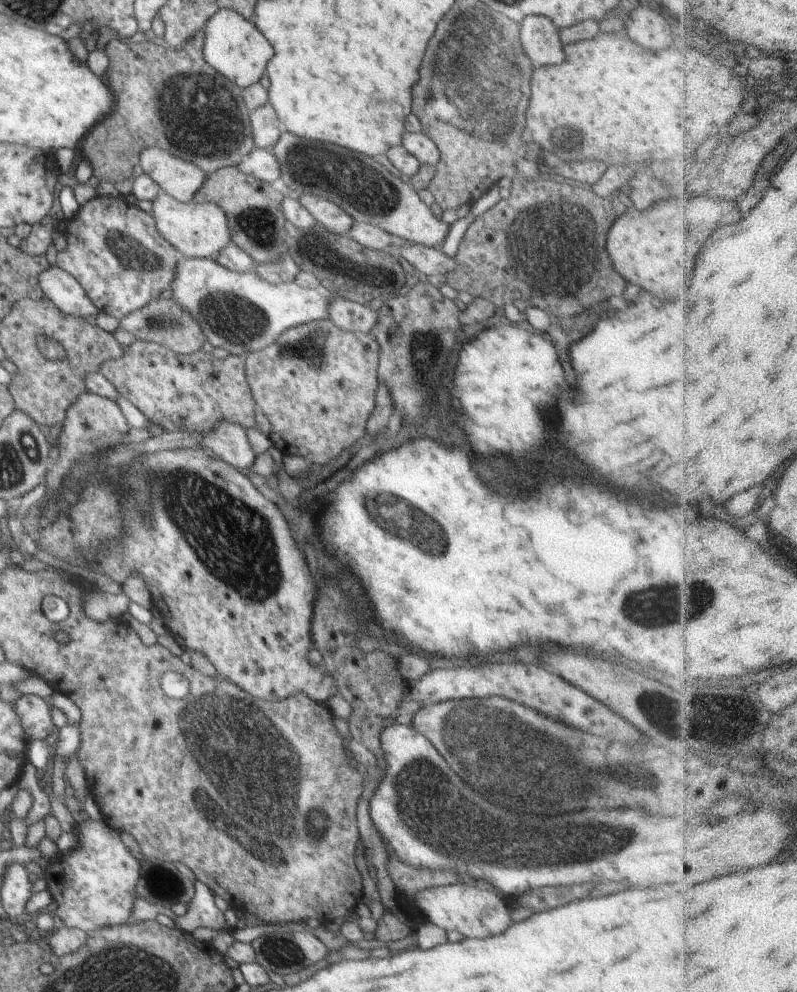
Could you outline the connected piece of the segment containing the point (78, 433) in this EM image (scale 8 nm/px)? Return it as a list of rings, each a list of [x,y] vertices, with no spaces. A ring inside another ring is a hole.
[[[84,391],[83,393],[80,393],[78,395],[78,398],[74,399],[74,402],[71,402],[70,408],[67,410],[67,413],[65,414],[65,419],[62,422],[62,430],[59,433],[59,442],[58,444],[60,445],[60,458],[52,464],[52,468],[48,470],[47,472],[47,478],[46,478],[46,484],[47,484],[47,494],[46,497],[49,497],[51,495],[51,491],[58,490],[60,486],[60,482],[62,482],[62,479],[68,472],[70,472],[70,468],[72,468],[72,464],[76,462],[83,454],[86,453],[92,453],[92,452],[100,452],[101,450],[106,450],[106,448],[110,448],[111,446],[116,446],[119,444],[126,444],[126,443],[121,443],[121,436],[126,435],[127,431],[130,429],[129,424],[127,423],[126,419],[124,418],[124,415],[122,415],[122,411],[120,411],[120,407],[118,407],[118,404],[116,401],[108,399],[107,397],[100,396],[99,394],[96,393],[91,393],[90,391]]]

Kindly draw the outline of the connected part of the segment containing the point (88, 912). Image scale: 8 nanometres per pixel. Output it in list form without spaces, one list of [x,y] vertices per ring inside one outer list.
[[[104,820],[81,822],[74,830],[79,841],[79,847],[73,852],[58,853],[51,864],[44,869],[46,872],[48,890],[52,894],[58,908],[56,914],[66,926],[74,927],[92,933],[104,927],[120,926],[122,923],[131,922],[133,902],[138,900],[135,896],[136,883],[140,878],[140,863],[130,853],[128,847],[120,839],[119,831],[110,828]]]

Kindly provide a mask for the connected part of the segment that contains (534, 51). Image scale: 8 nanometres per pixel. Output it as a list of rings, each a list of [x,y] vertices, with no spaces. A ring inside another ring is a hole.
[[[546,16],[524,18],[519,32],[524,53],[537,67],[562,64],[564,45],[559,37],[560,29]]]

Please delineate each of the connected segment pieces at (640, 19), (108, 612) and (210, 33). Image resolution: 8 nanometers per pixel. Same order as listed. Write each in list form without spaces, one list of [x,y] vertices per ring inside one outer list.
[[[638,6],[625,21],[629,37],[647,49],[659,51],[670,42],[670,23],[650,6]]]
[[[83,581],[85,591],[81,607],[83,613],[94,622],[107,623],[111,619],[118,619],[122,614],[128,612],[129,598],[123,593],[121,595],[101,591],[89,583]]]
[[[228,7],[214,13],[202,28],[204,33],[203,57],[205,61],[241,89],[259,82],[266,65],[274,56],[273,46],[258,27]]]

